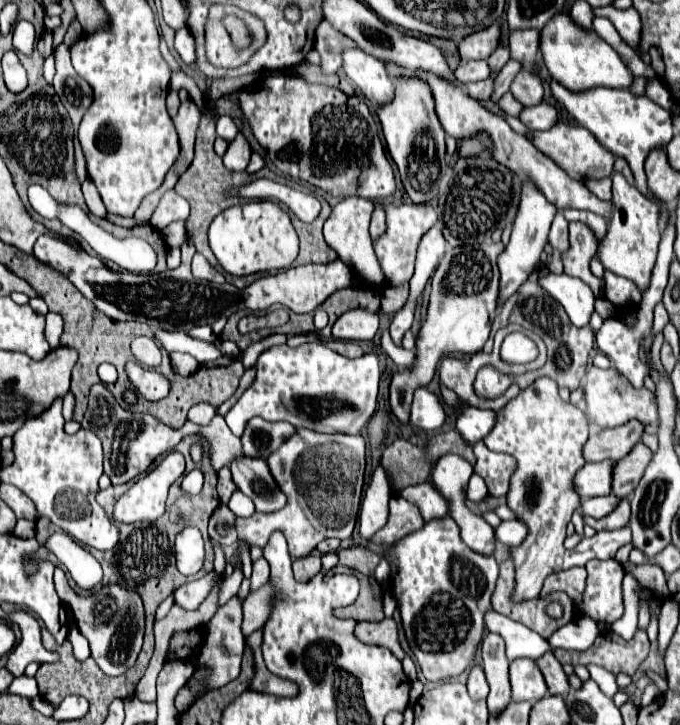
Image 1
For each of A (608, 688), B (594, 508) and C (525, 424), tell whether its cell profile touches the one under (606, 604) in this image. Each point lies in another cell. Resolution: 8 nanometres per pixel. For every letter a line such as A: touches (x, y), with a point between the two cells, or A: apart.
A: apart
B: apart
C: touches (599, 559)

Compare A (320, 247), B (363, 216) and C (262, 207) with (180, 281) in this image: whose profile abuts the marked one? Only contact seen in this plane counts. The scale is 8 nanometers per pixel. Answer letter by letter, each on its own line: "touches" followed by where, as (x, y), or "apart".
A: touches (315, 263)
B: touches (346, 264)
C: touches (277, 270)

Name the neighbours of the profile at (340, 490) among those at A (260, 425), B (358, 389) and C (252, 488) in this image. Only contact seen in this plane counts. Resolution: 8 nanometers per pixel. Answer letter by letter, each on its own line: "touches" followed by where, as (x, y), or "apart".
A: touches (281, 444)
B: touches (326, 432)
C: touches (278, 487)

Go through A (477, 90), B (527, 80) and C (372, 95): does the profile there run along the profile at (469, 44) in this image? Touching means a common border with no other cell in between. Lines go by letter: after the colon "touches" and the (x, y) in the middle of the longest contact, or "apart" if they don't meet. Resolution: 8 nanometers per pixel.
A: apart
B: apart
C: apart

